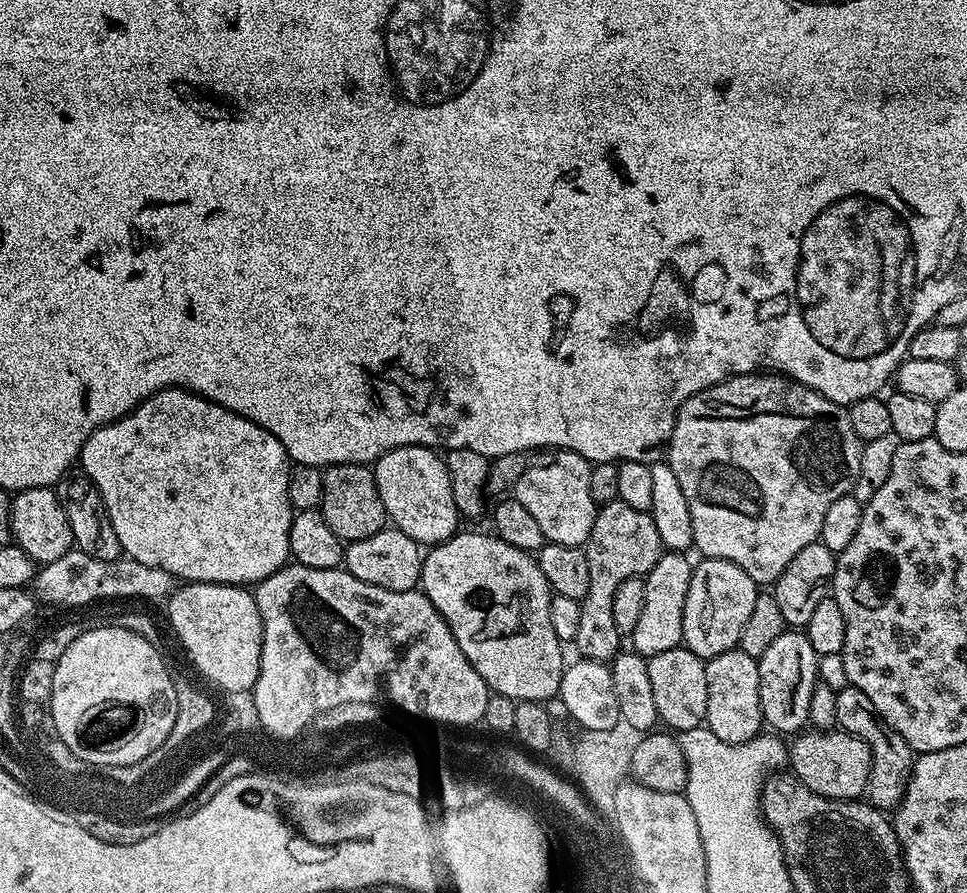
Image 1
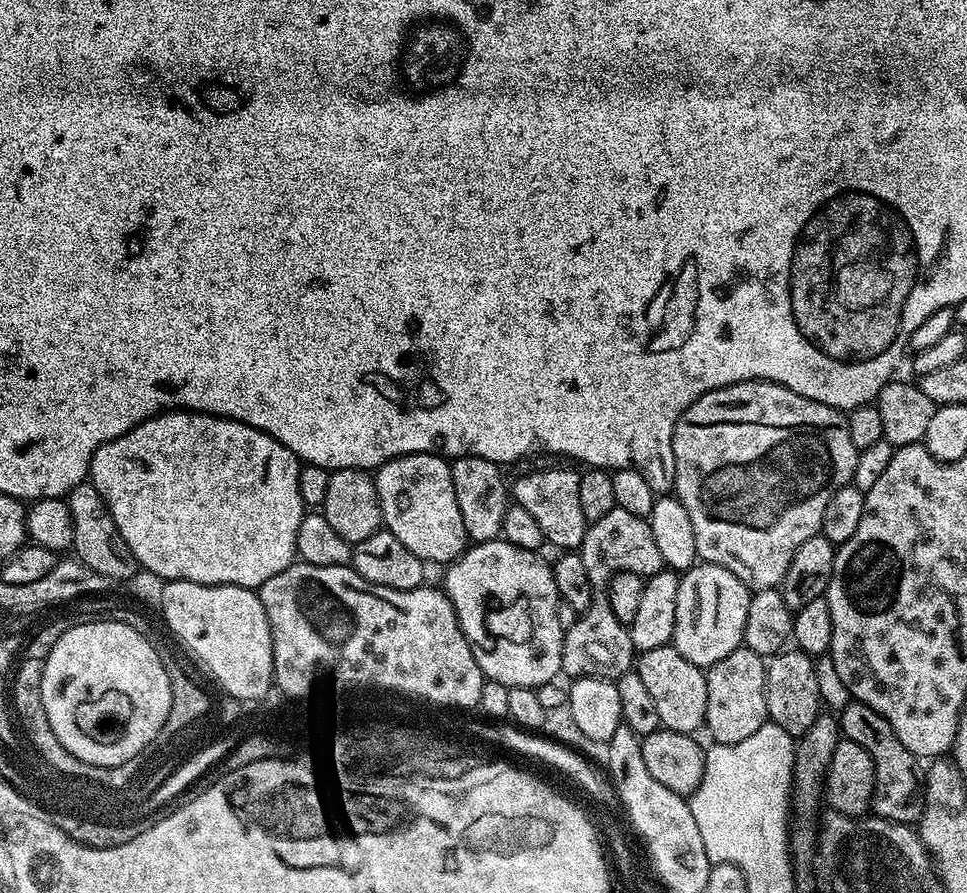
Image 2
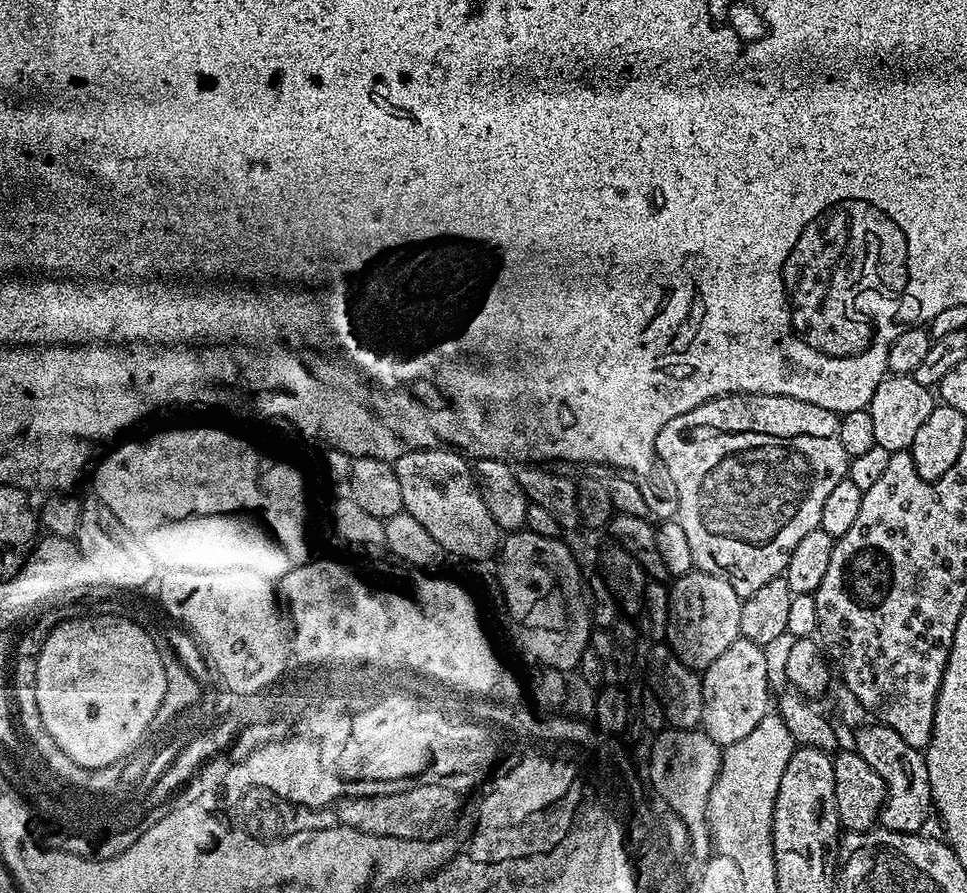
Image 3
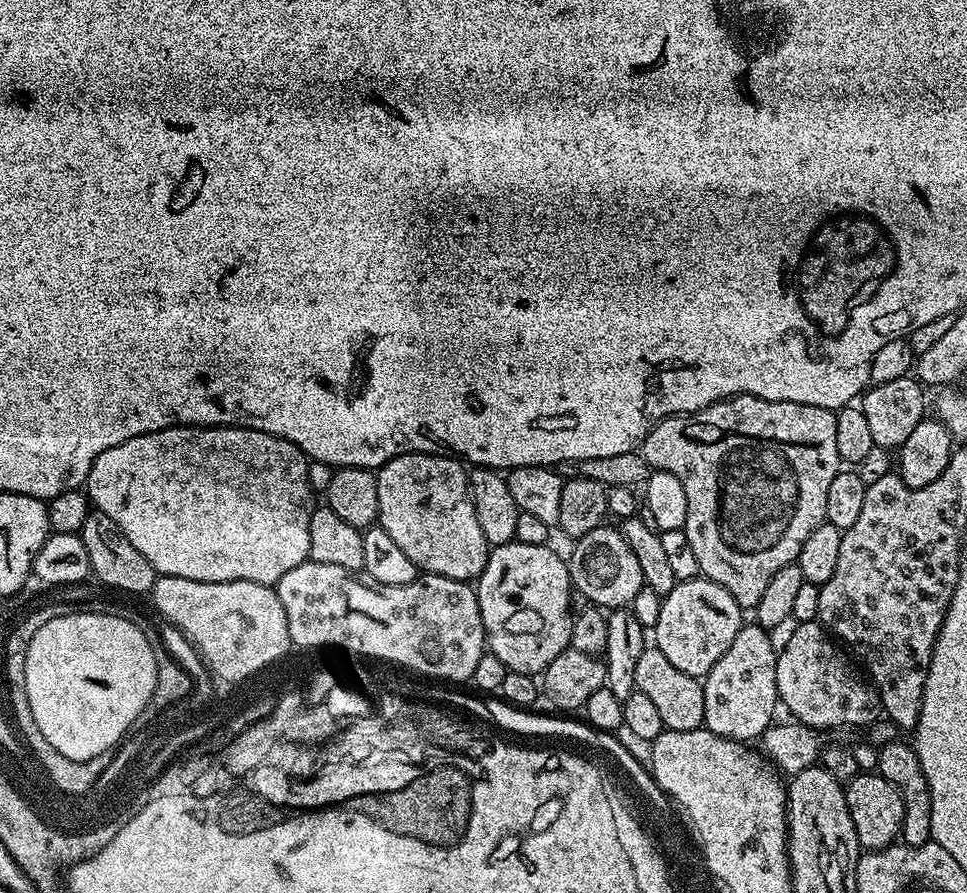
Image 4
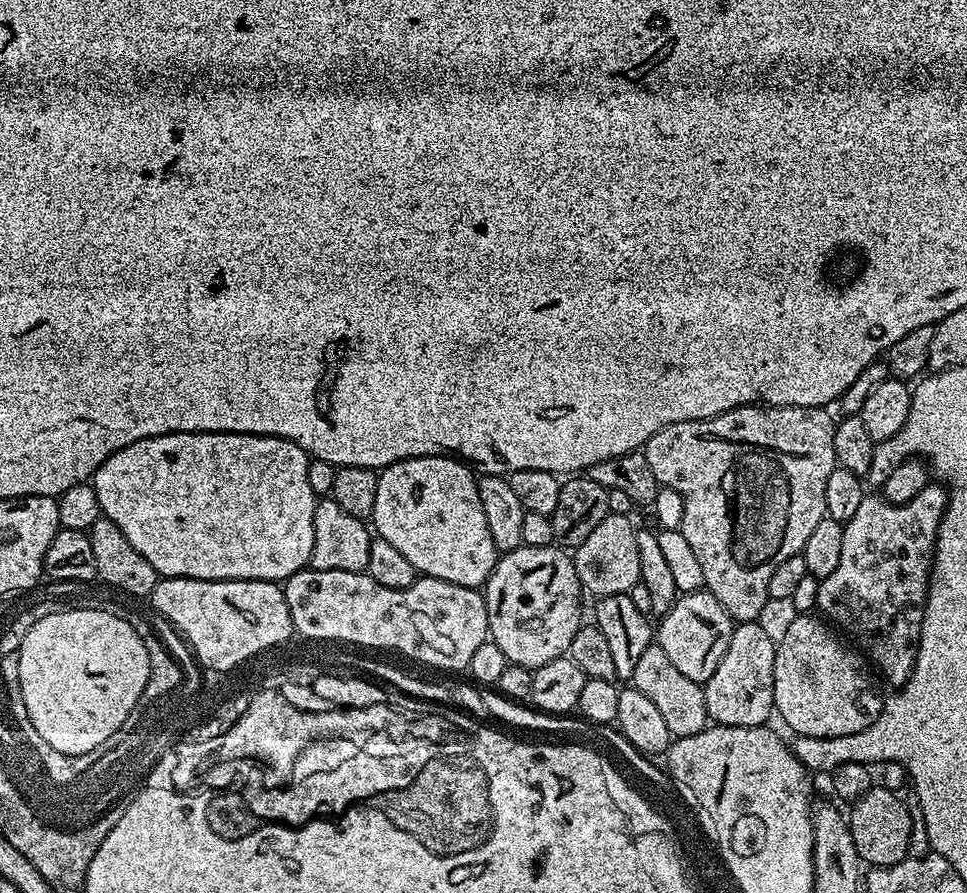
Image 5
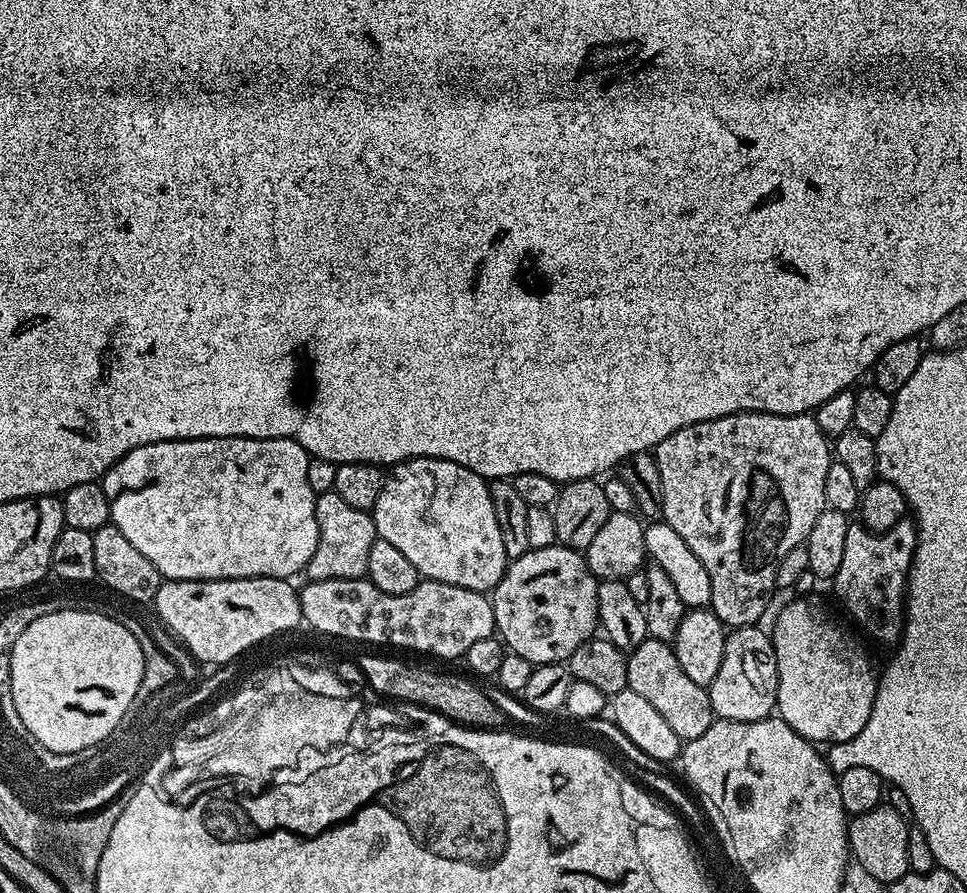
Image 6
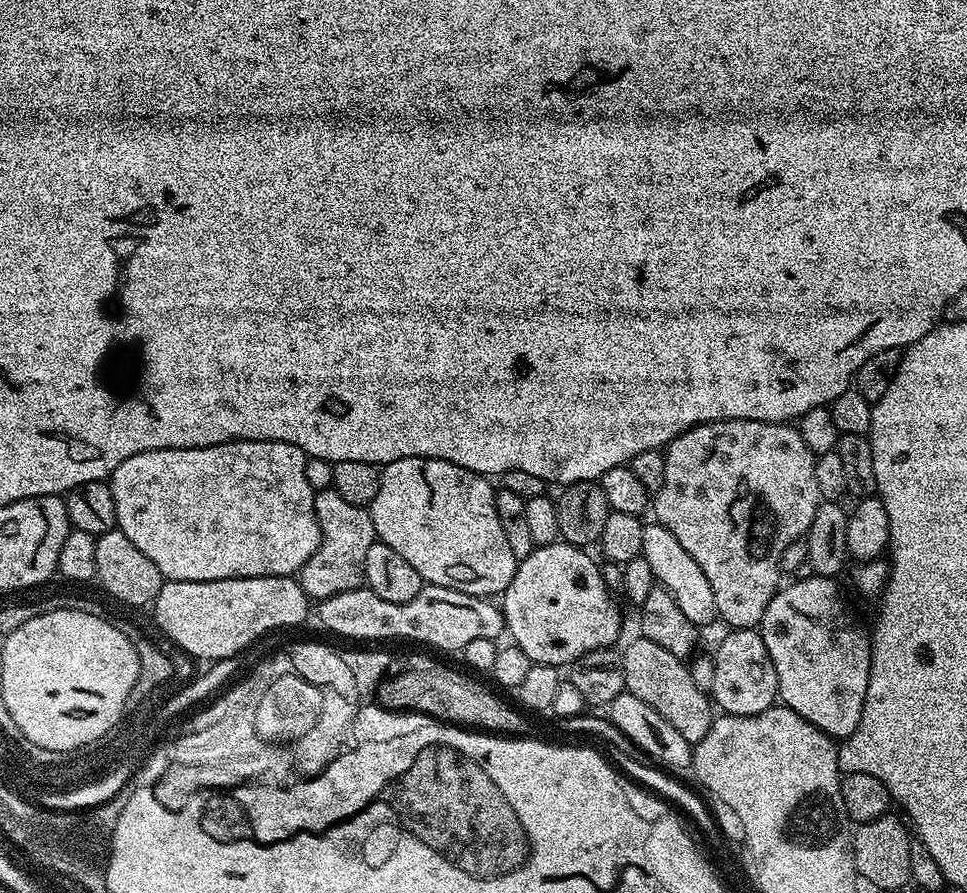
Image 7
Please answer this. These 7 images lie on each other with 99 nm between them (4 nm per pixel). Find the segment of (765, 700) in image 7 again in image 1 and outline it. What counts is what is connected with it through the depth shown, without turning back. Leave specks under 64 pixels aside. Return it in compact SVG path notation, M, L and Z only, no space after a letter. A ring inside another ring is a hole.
M731 650L709 659L706 670L706 726L727 744L741 744L761 735L764 715L758 694L757 657Z

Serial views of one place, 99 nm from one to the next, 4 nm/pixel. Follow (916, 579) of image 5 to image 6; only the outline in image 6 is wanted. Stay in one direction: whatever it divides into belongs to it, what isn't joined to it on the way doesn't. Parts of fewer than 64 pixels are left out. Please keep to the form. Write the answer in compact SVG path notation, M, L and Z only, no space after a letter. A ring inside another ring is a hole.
M911 519L900 520L885 532L869 532L859 522L849 523L842 566L834 577L836 596L844 608L880 644L899 645L904 634L904 610L908 571L916 549L916 525Z

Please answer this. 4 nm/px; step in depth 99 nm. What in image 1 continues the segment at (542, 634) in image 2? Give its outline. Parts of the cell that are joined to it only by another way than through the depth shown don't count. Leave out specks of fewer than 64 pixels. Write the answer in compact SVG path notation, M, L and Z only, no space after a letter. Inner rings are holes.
M460 530L448 540L443 540L441 544L427 549L420 566L419 587L422 589L424 595L430 598L430 602L438 610L438 614L442 614L442 618L450 626L450 630L454 634L454 638L458 642L462 654L466 654L470 666L474 666L474 670L478 670L478 674L482 674L482 678L487 682L489 689L495 695L505 696L517 702L522 700L545 702L559 693L562 674L566 667L566 659L564 660L564 652L560 649L563 648L562 641L558 638L558 634L554 634L554 626L550 626L550 602L554 593L548 587L540 565L536 563L535 559L529 553L518 550L506 542L502 542L500 537L495 534L483 536L480 532L464 532L464 530Z

